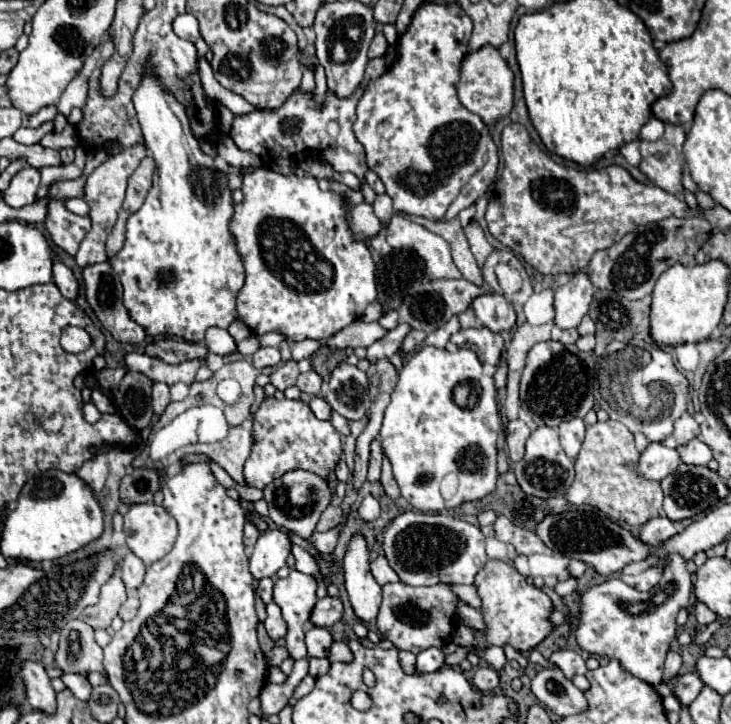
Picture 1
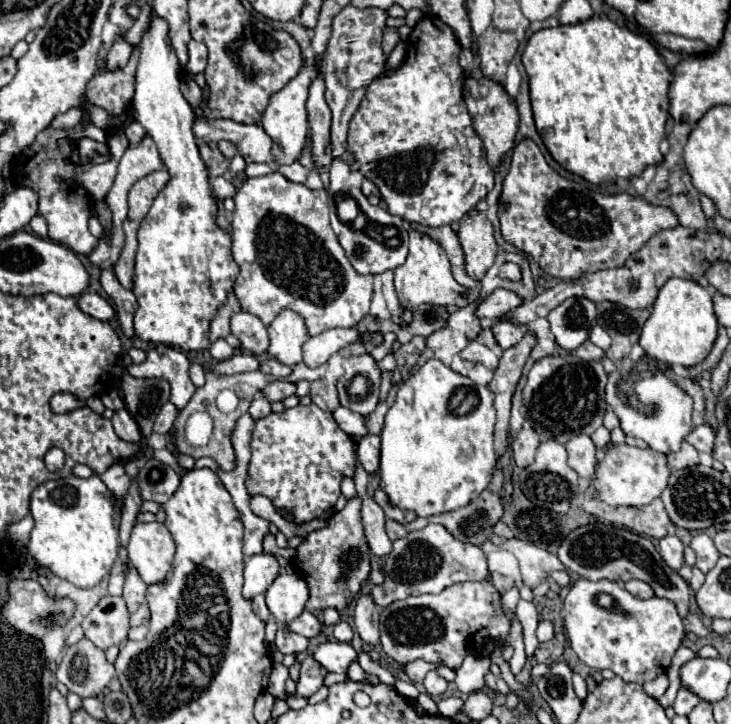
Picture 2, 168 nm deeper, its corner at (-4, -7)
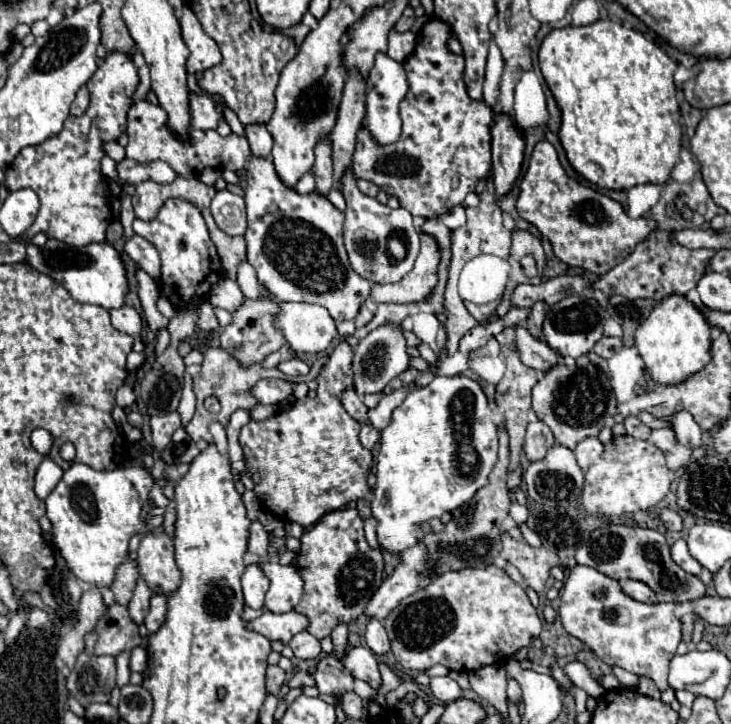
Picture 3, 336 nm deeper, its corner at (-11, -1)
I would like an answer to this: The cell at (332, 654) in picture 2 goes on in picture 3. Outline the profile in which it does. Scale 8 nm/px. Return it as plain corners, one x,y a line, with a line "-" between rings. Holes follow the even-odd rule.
351,648
347,650
345,656
345,668
351,670
359,680
367,682
371,688
379,690
383,680
381,680
381,672
377,666
377,656
369,650
369,648

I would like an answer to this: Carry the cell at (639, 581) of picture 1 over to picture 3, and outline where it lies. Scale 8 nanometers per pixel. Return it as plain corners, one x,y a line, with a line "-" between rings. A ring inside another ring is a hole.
623,580
623,582
619,582
619,584
621,584
623,594
627,594
629,598
635,598
637,602
651,602
651,604
657,602
655,592
653,592
647,584
643,584
643,582
637,582
637,580

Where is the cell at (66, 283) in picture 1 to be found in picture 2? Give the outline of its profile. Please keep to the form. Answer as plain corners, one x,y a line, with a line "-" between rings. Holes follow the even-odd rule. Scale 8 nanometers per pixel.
82,292
76,298
76,302
78,302
78,308
82,312
86,312
86,314
98,318
98,320
106,322
106,320
114,318
114,308
110,306
110,302
104,300
104,298
100,298
96,292
92,292
92,294
90,292

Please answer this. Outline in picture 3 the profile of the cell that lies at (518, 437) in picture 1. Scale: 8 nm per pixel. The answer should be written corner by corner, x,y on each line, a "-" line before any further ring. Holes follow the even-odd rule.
537,420
537,422
527,426
527,434
525,434
525,442
523,442
523,452
525,452
527,460
531,460
531,462
543,460
547,450
553,444
555,444
555,438
553,438
547,424

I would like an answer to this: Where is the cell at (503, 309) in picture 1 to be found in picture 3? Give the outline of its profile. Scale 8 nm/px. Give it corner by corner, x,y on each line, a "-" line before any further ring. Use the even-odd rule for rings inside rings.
517,328
517,352
521,356
521,362
533,370
539,372
547,372
551,370
551,366
559,364
559,356
555,356
555,352
541,340
531,338
531,334
527,332
527,328

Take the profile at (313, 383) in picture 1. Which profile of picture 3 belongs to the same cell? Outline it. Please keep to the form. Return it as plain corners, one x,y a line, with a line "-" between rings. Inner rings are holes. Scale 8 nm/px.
355,390
343,392
343,406
357,422
367,422
367,406
361,402
361,398
355,394

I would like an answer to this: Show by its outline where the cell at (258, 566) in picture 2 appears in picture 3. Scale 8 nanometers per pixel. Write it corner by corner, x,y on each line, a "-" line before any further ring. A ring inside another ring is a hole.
251,564
247,566
245,574
241,576
241,590
243,590
243,604
251,610
261,610
263,608
263,598
267,592
269,580
263,576
263,572

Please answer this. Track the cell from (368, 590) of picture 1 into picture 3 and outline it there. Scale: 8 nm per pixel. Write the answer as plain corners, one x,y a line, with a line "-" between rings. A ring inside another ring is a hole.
373,620
367,624
367,632
365,632
365,640
367,640
367,646
377,654
377,656
383,656
391,650
389,646
389,638
385,634
385,628
381,622

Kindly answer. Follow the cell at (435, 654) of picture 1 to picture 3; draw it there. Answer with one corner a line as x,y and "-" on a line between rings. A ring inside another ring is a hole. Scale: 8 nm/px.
441,676
441,678
431,678
431,694
441,702
441,704
451,704
461,698
461,688
457,686
455,680

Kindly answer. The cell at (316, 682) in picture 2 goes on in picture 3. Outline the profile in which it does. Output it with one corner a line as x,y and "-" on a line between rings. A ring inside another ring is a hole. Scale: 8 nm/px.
331,654
319,658
317,662
317,672
315,672
315,682
321,694
333,694
333,696
343,696
347,692
355,692
361,698
367,698
375,694
375,690
365,684
363,680
355,678
343,662
335,660

